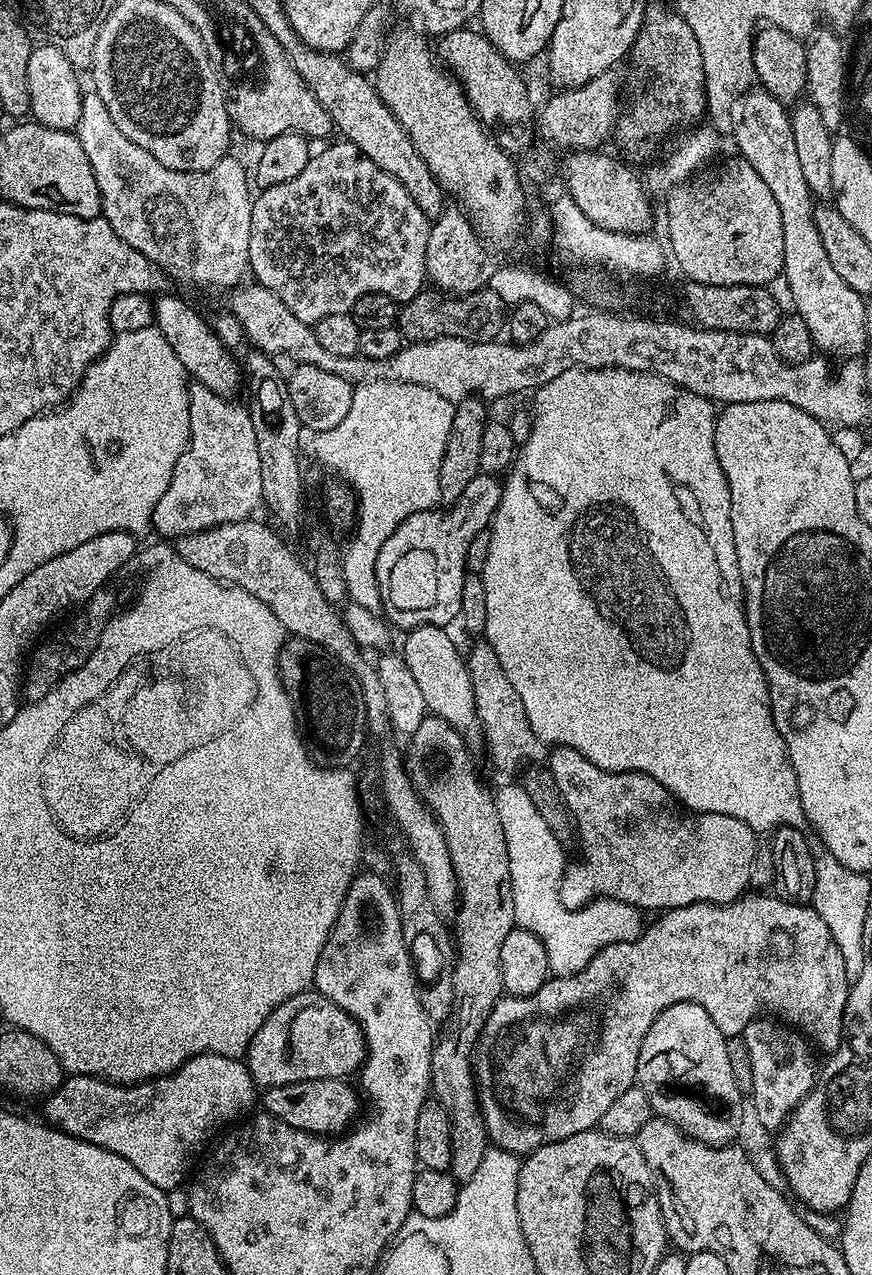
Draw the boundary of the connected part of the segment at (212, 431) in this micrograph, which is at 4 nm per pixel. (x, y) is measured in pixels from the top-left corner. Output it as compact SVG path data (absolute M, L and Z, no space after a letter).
M193 383L189 390L190 432L189 444L178 458L170 478L169 489L154 508L152 528L157 537L179 538L189 536L226 522L247 520L262 504L262 461L258 459L258 438L254 438L254 422L243 403L211 392L205 384Z

